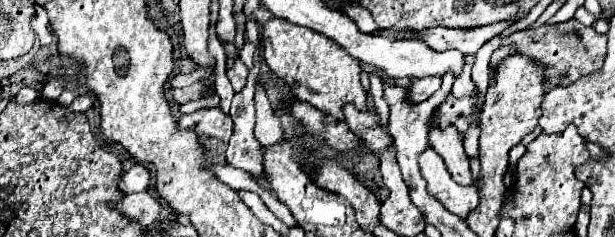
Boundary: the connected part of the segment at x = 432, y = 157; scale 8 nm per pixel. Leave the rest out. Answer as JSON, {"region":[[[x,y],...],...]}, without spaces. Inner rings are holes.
{"region":[[[426,149],[420,155],[420,171],[428,183],[428,193],[436,197],[450,213],[466,219],[466,215],[478,207],[478,189],[474,185],[458,185],[450,177],[442,157],[438,157],[436,151]]]}

